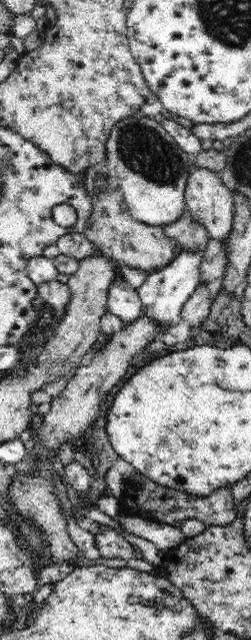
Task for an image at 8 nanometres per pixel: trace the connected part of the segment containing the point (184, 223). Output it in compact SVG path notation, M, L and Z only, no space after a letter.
M188 213L181 214L181 217L176 222L163 227L162 232L165 233L165 236L175 239L177 251L205 251L210 240L209 234L205 231L205 226L195 222Z

